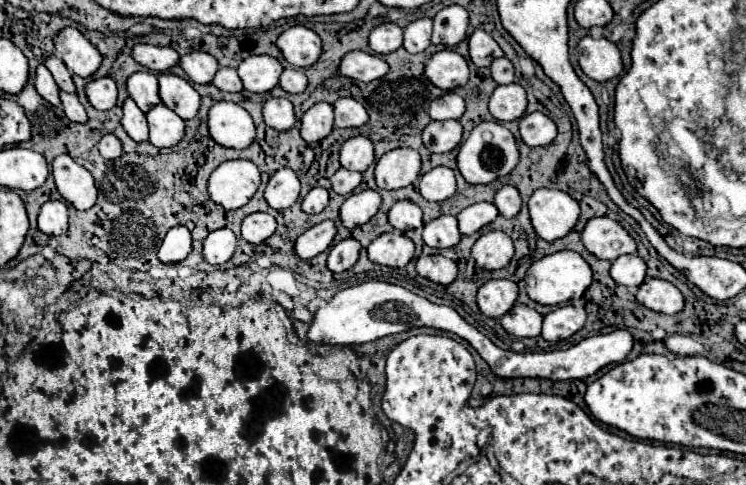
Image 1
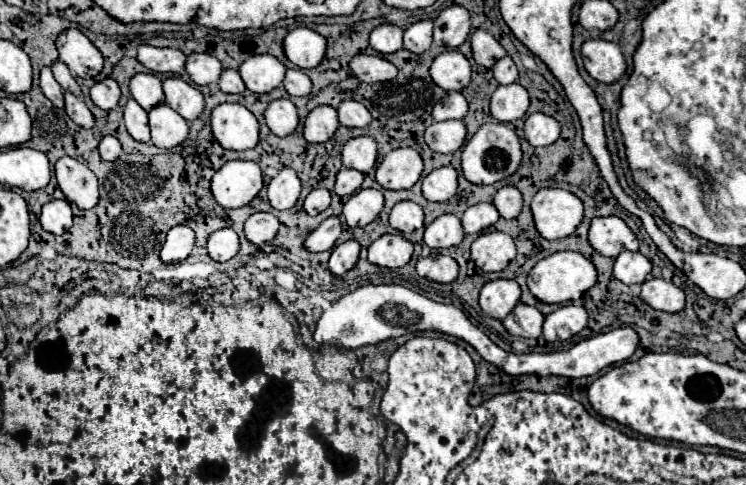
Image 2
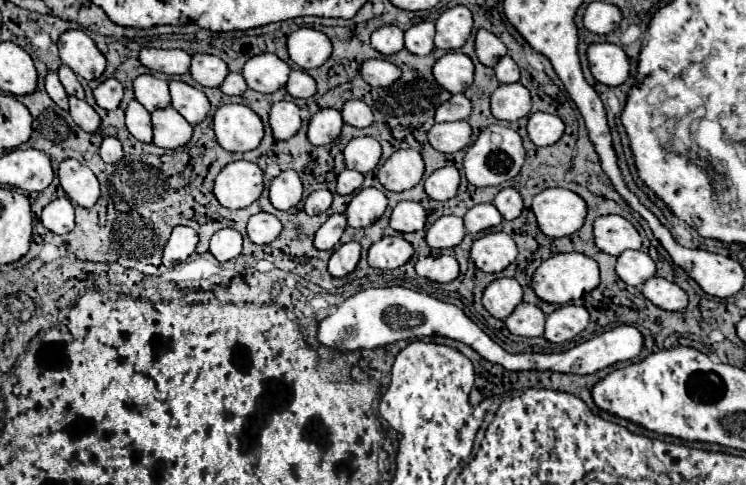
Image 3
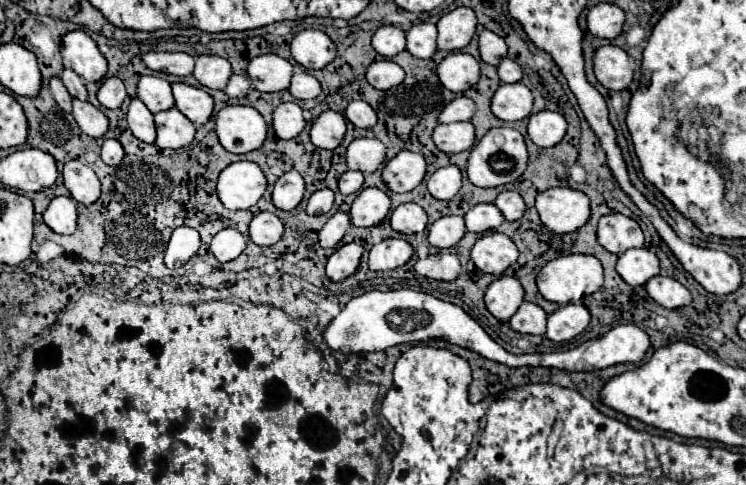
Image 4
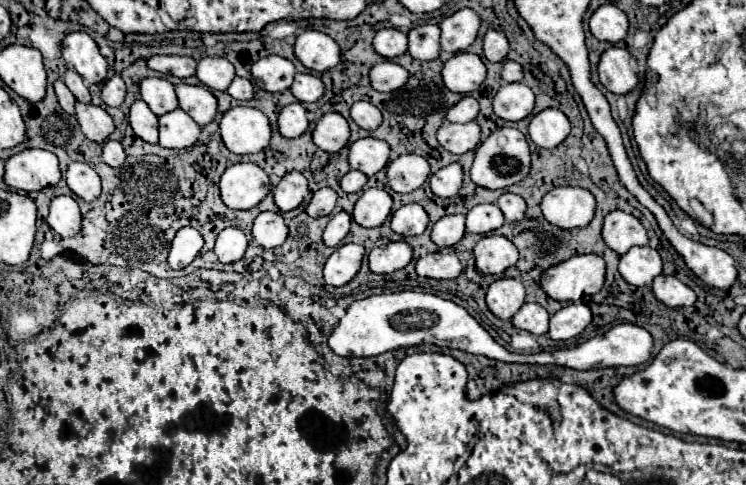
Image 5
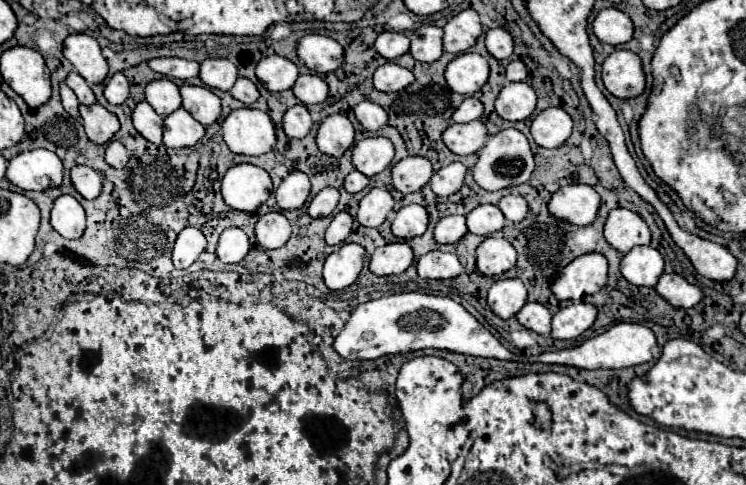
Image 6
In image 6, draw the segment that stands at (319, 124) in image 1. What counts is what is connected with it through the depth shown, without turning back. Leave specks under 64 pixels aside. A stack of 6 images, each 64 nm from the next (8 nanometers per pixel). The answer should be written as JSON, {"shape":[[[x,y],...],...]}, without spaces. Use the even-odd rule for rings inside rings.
{"shape":[[[344,114],[328,116],[316,136],[316,144],[322,154],[340,158],[354,144],[354,126]]]}

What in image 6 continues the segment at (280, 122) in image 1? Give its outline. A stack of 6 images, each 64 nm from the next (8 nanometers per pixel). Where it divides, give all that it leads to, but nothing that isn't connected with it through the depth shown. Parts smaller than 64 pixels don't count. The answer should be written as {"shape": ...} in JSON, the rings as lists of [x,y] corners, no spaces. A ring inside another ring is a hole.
{"shape":[[[296,104],[296,106],[288,108],[284,114],[284,132],[290,138],[304,138],[310,132],[312,124],[314,122],[304,104]]]}

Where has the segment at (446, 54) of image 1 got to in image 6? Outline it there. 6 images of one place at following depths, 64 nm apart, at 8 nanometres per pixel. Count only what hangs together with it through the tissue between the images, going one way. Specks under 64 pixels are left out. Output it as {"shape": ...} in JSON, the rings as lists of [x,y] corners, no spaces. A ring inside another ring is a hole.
{"shape":[[[476,52],[456,56],[446,68],[448,86],[458,94],[474,94],[488,82],[488,60]]]}

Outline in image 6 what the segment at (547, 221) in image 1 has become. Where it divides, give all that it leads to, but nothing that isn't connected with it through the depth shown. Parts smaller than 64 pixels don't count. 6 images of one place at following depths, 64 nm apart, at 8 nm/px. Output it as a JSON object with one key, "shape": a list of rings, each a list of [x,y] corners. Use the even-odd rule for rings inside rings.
{"shape":[[[568,184],[552,194],[548,202],[550,214],[564,218],[578,226],[588,226],[594,222],[602,200],[600,194],[588,184]]]}

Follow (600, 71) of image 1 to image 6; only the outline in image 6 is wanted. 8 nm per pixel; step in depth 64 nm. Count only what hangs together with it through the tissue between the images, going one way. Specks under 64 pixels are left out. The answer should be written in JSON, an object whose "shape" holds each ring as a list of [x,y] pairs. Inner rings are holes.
{"shape":[[[614,50],[602,64],[602,80],[612,96],[622,100],[638,98],[646,88],[640,56],[630,50]]]}

